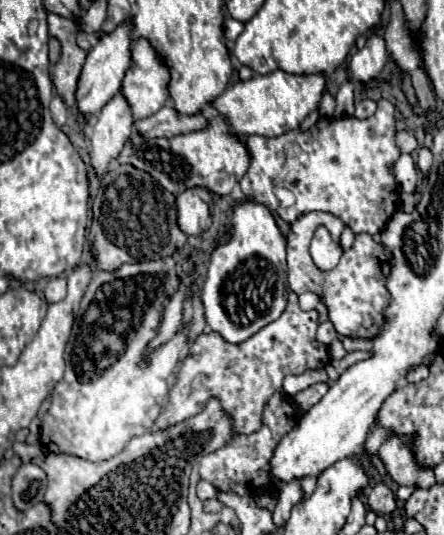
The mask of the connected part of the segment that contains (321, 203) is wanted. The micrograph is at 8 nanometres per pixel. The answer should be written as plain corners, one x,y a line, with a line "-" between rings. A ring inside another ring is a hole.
389,100
377,102
377,112
365,120
359,120
355,116
347,118
319,118
309,130
291,130
277,138
265,138
265,136
237,136
245,148
249,150
251,164
245,176
241,178
241,190
247,198
265,204
269,210
277,212
287,224
293,224
299,216
309,212
329,212
345,222
353,230
353,234
377,234
381,232
381,226
387,224
387,220
395,212
395,196
399,200
397,182
389,170
389,164
393,164
399,158
399,148
395,144
395,106
-
277,188
287,188
295,194
293,206
283,206
275,194

